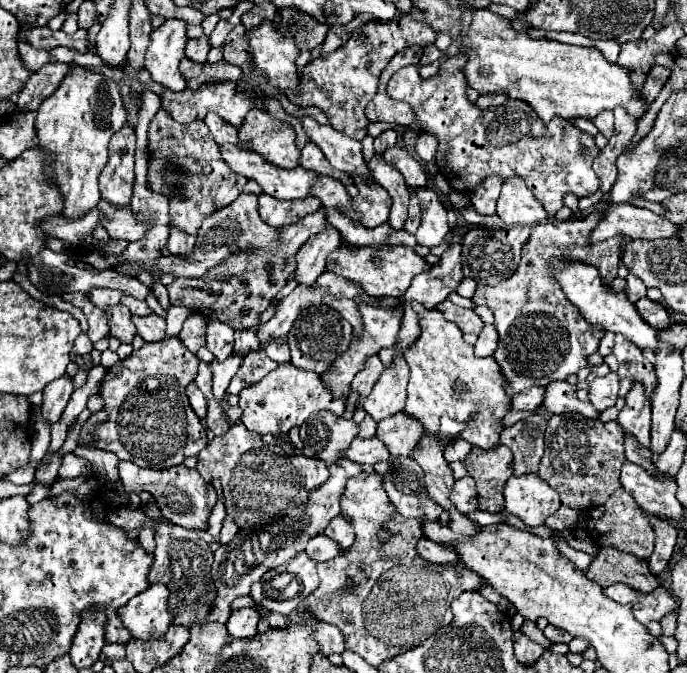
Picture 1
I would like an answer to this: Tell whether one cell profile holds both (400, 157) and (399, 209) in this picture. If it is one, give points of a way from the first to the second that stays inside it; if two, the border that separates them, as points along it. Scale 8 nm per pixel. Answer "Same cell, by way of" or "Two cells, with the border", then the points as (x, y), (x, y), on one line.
Two cells, with the border (383, 154), (385, 161), (391, 162), (393, 166), (395, 166), (395, 168), (403, 175), (403, 178), (405, 179), (407, 186), (409, 186), (410, 188)

